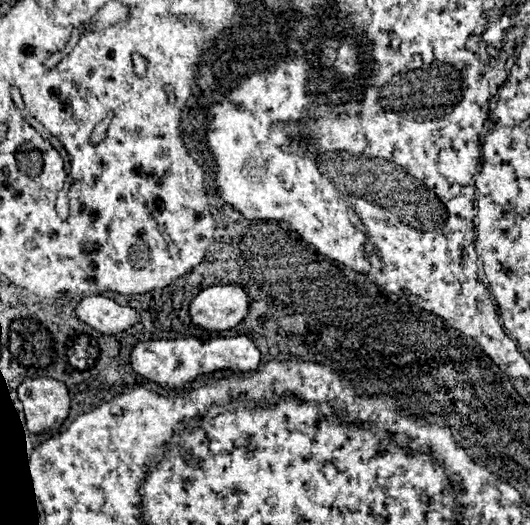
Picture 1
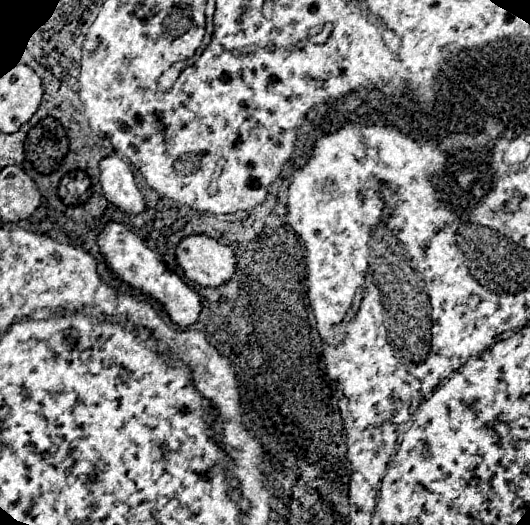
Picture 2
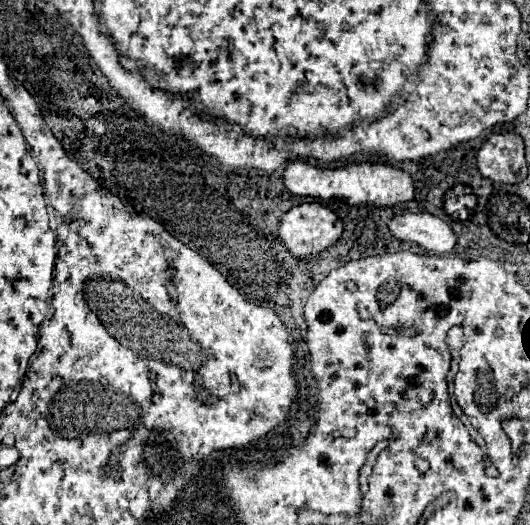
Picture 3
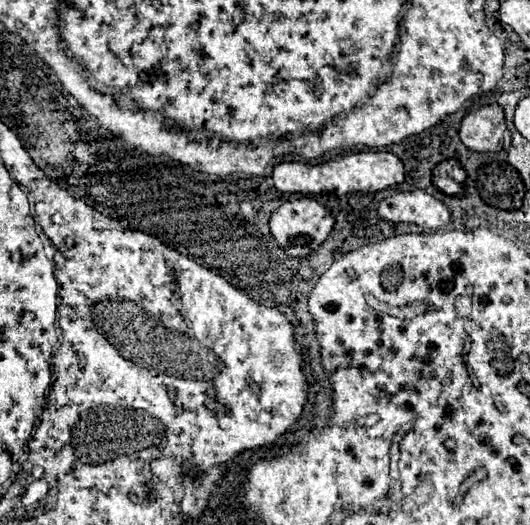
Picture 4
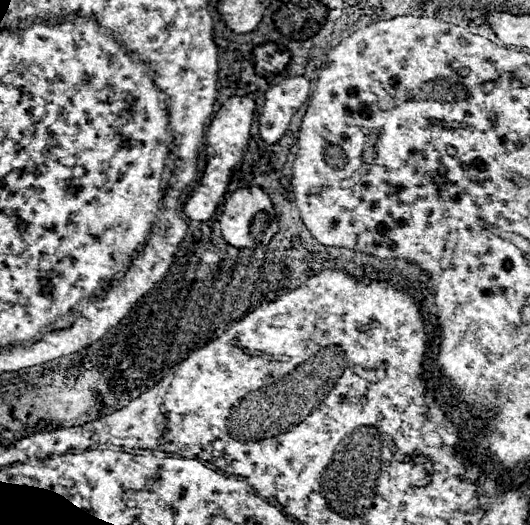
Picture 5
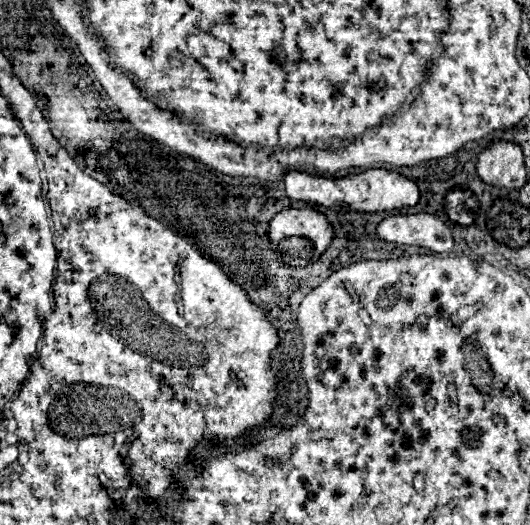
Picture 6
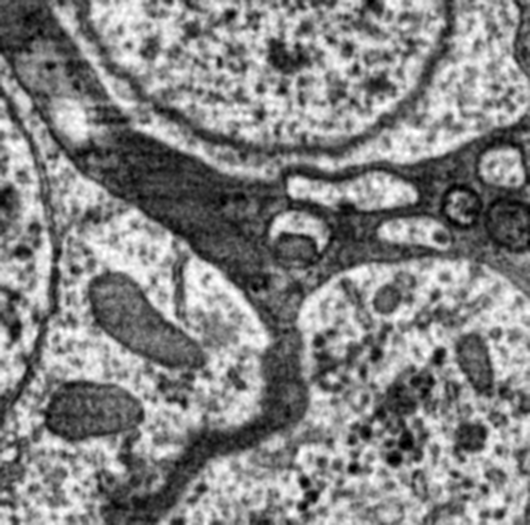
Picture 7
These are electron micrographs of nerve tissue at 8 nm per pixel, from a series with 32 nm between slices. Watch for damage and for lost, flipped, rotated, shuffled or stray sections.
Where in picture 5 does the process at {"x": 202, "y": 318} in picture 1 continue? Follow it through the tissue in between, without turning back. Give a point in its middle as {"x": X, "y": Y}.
{"x": 251, "y": 218}

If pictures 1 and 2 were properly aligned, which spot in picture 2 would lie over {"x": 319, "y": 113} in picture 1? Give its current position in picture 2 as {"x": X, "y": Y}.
{"x": 411, "y": 200}

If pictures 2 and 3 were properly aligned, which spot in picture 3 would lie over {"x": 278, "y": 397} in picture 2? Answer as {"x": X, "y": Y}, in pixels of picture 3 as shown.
{"x": 170, "y": 166}

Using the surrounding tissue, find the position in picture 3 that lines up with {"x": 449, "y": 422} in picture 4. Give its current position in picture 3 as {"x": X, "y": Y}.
{"x": 425, "y": 446}

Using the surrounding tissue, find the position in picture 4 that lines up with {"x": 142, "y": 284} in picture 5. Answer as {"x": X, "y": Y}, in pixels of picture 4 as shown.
{"x": 192, "y": 161}

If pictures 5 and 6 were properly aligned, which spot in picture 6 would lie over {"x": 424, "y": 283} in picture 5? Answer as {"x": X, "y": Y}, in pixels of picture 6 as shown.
{"x": 294, "y": 420}

